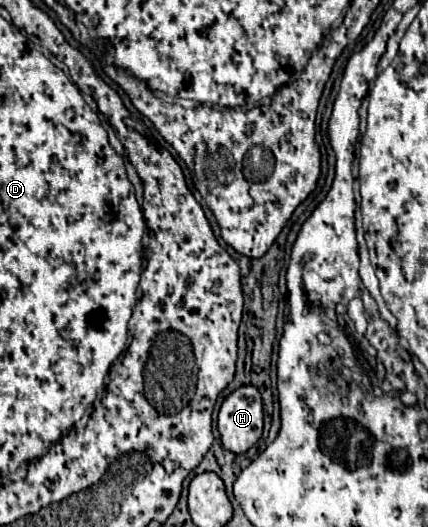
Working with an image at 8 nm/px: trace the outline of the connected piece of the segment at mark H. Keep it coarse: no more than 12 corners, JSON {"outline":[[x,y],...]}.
{"outline":[[255,387],[233,391],[219,409],[221,443],[245,453],[263,431]]}

